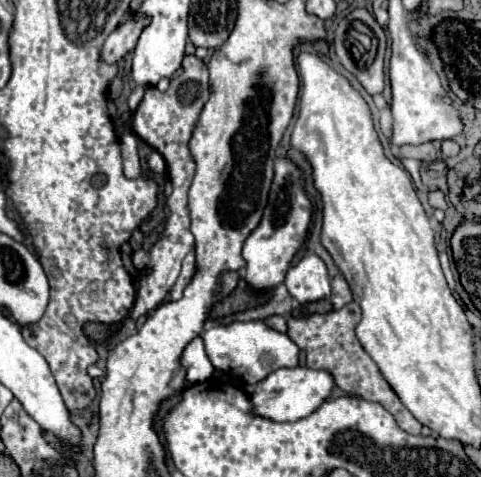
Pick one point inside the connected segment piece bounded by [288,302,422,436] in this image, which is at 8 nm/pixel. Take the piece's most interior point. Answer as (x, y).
(329, 340)

